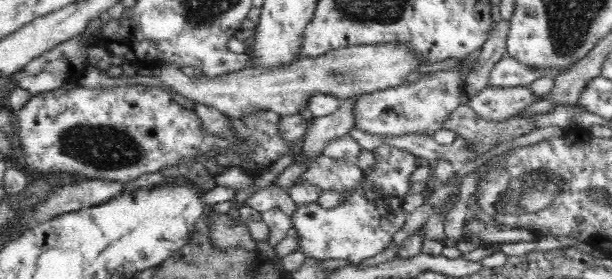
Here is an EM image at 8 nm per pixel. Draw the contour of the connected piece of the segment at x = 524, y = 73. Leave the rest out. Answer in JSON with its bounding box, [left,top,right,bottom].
[489,55,567,87]

